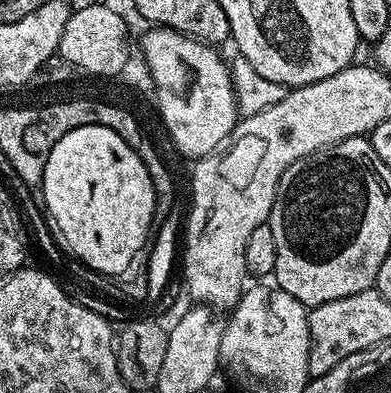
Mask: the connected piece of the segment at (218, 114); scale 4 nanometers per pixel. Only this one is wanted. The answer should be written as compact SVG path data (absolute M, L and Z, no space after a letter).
M152 25L147 30L140 39L139 54L152 75L156 104L159 107L159 122L163 130L172 140L172 146L177 152L180 150L182 154L192 155L191 157L213 154L235 132L238 122L236 93L232 86L229 64L226 61L224 64L223 57L216 52L219 50L211 43L203 43L169 27Z

